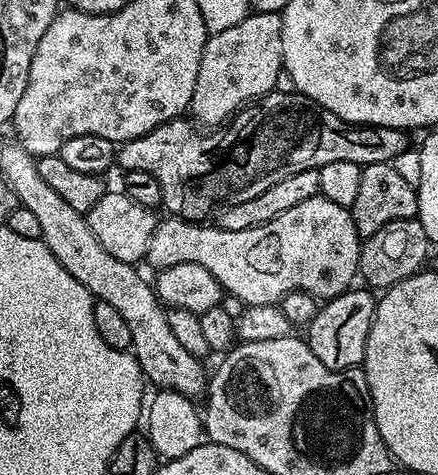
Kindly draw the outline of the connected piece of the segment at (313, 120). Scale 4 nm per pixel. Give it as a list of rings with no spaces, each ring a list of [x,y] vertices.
[[[275,89],[269,95],[253,100],[217,133],[206,133],[210,135],[197,135],[185,123],[185,118],[173,119],[170,123],[152,129],[152,133],[144,133],[144,137],[136,137],[121,144],[116,151],[117,166],[122,166],[123,172],[152,173],[152,177],[160,181],[162,207],[170,210],[167,212],[171,216],[202,221],[209,211],[214,213],[228,205],[240,205],[240,201],[252,201],[252,197],[260,197],[264,189],[276,185],[276,181],[284,181],[284,177],[292,177],[292,173],[317,171],[319,167],[332,165],[332,161],[352,161],[361,163],[363,167],[393,163],[396,157],[403,155],[411,146],[410,139],[406,136],[409,134],[401,127],[364,127],[356,123],[345,123],[336,117],[336,113],[328,113],[328,109],[316,105],[308,97],[282,90]]]

